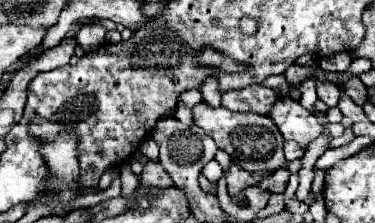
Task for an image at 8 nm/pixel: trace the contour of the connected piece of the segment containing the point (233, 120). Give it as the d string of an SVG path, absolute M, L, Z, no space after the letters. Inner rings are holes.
M204 101L194 107L194 123L206 131L216 143L218 149L226 151L232 159L232 163L240 165L244 171L252 175L274 175L278 169L288 169L290 173L296 173L300 169L300 161L288 161L282 153L282 133L274 125L274 121L266 115L258 113L234 113L224 107L212 109Z

